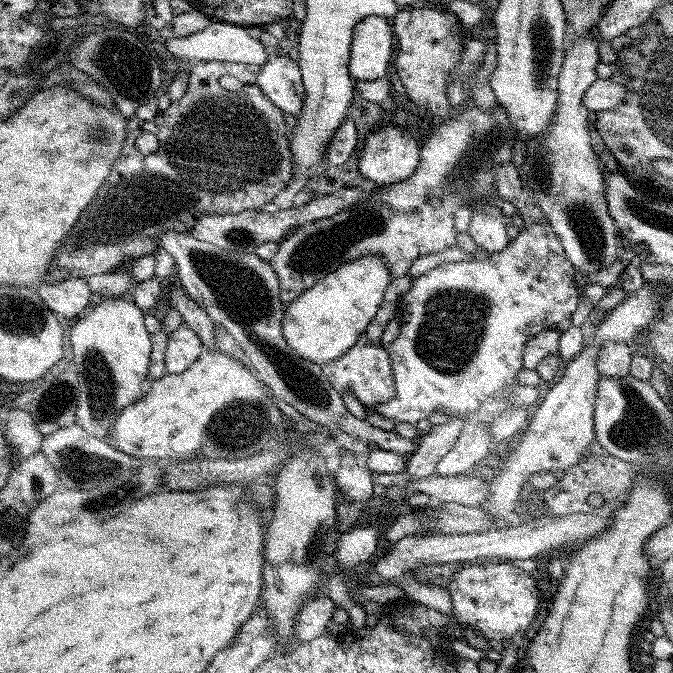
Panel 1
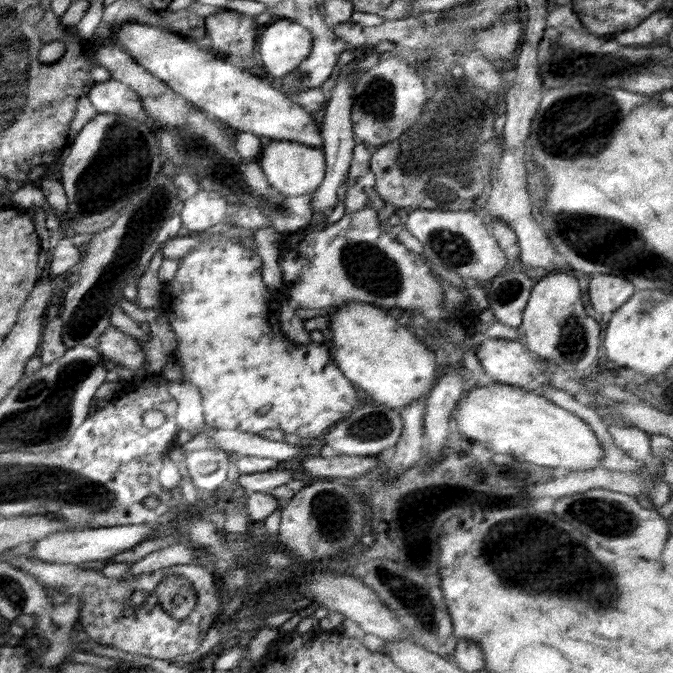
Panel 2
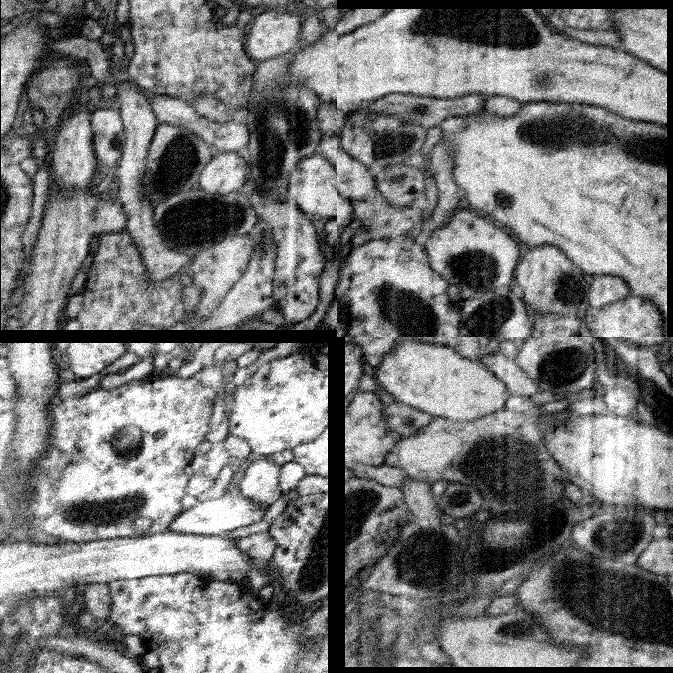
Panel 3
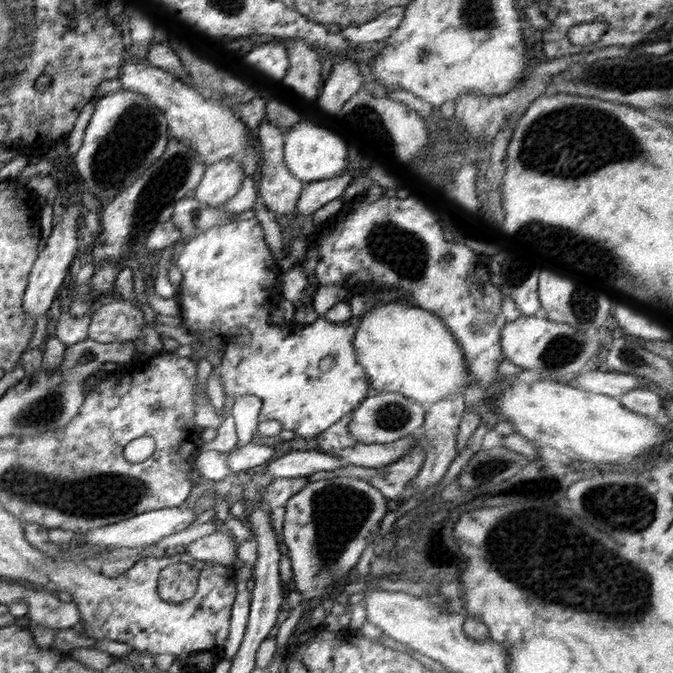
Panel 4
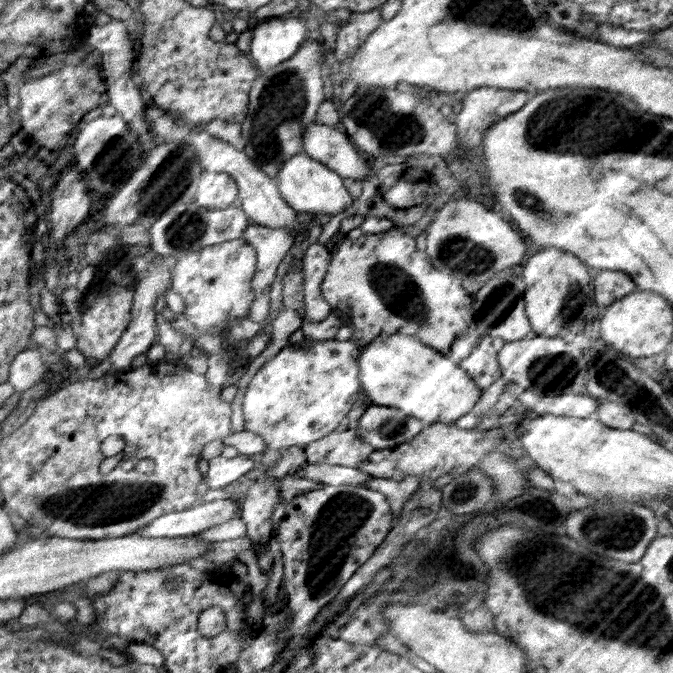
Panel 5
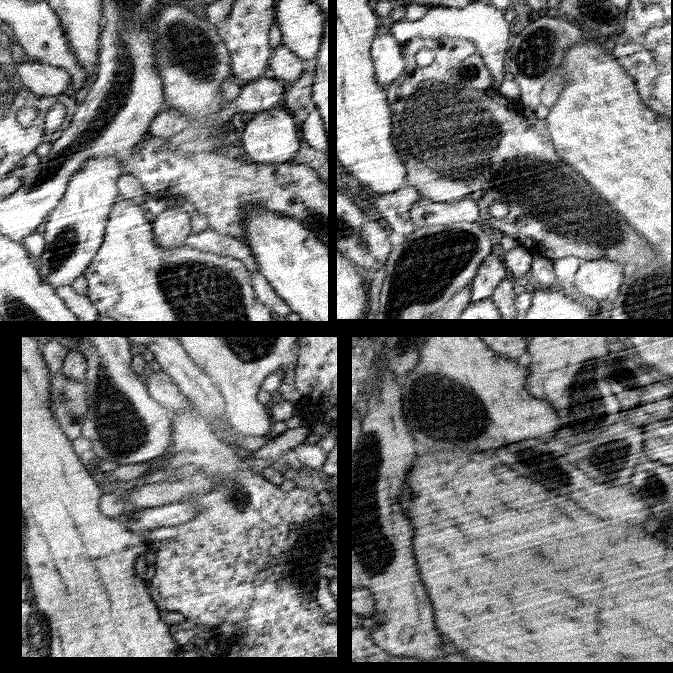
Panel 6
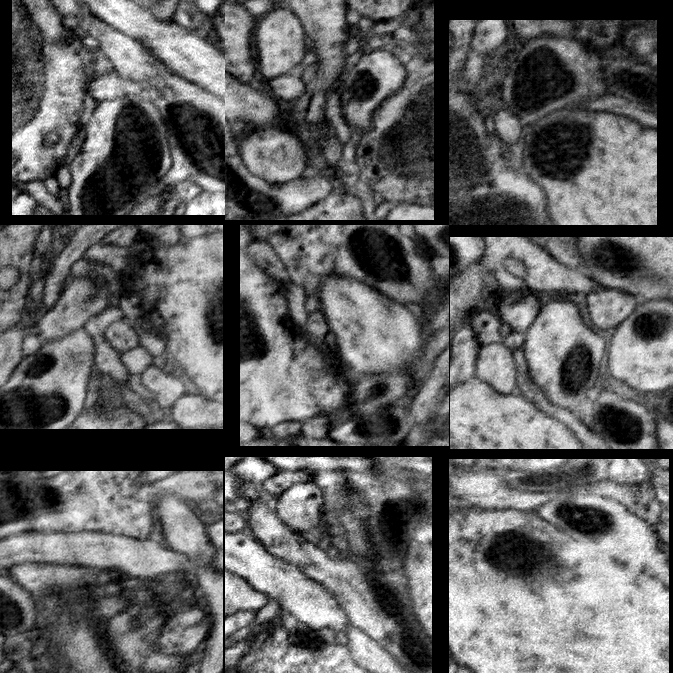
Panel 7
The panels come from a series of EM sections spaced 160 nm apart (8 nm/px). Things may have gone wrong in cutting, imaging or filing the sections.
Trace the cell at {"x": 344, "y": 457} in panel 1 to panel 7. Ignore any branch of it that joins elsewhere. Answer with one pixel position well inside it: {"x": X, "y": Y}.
{"x": 301, "y": 507}

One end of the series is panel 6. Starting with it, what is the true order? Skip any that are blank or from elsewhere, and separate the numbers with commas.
6, 1, 7, 2, 4, 5, 3

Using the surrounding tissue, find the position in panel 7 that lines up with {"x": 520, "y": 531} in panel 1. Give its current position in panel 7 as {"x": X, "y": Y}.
{"x": 150, "y": 552}

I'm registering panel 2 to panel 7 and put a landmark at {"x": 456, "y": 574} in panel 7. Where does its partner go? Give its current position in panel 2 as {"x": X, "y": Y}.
{"x": 460, "y": 564}

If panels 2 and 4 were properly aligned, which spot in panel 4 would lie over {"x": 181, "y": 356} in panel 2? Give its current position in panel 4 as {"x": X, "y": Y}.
{"x": 188, "y": 345}

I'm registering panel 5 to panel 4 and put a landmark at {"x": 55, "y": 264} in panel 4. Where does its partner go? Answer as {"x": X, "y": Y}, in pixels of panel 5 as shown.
{"x": 51, "y": 270}

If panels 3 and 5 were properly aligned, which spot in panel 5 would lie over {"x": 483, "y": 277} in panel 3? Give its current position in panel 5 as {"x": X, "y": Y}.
{"x": 489, "y": 269}

